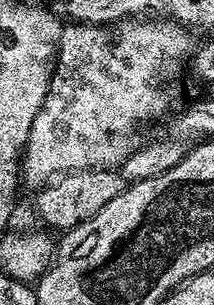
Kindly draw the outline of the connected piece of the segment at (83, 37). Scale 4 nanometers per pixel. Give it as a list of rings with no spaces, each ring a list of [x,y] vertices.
[[[149,17],[144,21],[122,21],[116,24],[113,35],[113,43],[109,43],[109,35],[104,26],[94,25],[92,23],[75,23],[70,22],[62,26],[61,37],[57,45],[57,62],[53,65],[53,76],[47,89],[47,97],[43,97],[43,105],[39,113],[35,113],[35,121],[31,125],[29,140],[25,146],[23,156],[23,179],[33,186],[33,189],[40,189],[46,183],[57,178],[58,175],[65,174],[66,171],[87,171],[90,169],[117,169],[120,168],[124,159],[132,155],[135,150],[133,143],[133,134],[140,129],[144,123],[149,123],[152,119],[161,119],[169,111],[169,106],[173,103],[173,95],[169,91],[164,91],[161,86],[168,79],[173,79],[181,71],[181,66],[186,66],[187,60],[192,56],[195,50],[195,42],[188,30],[182,27],[180,23],[170,21],[165,17]]]

